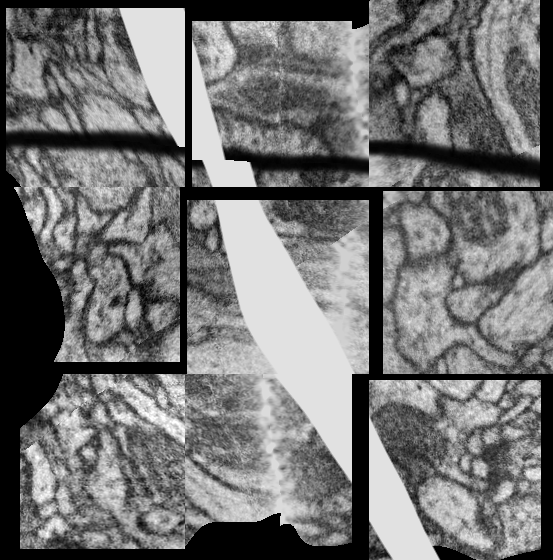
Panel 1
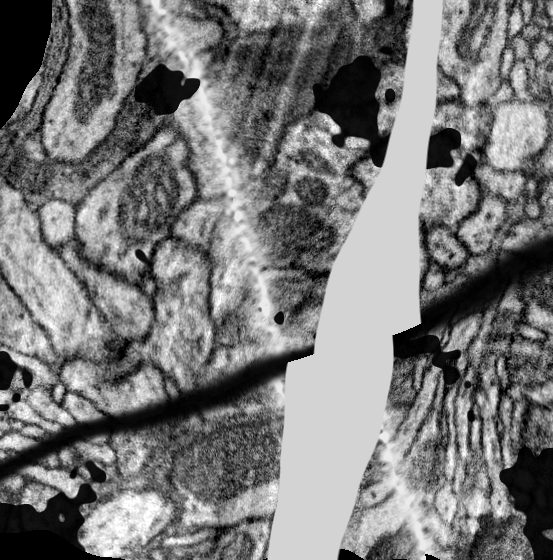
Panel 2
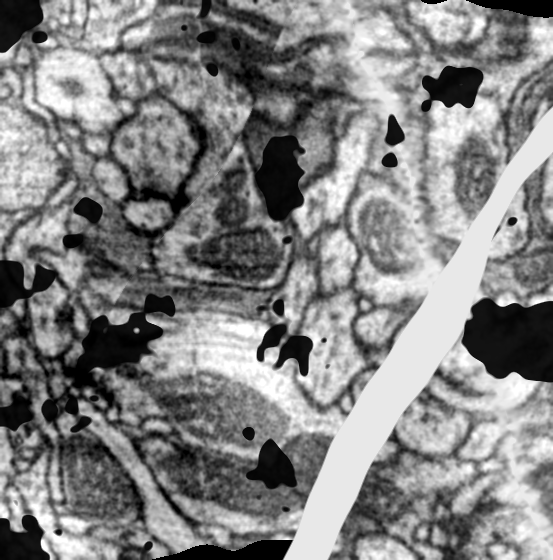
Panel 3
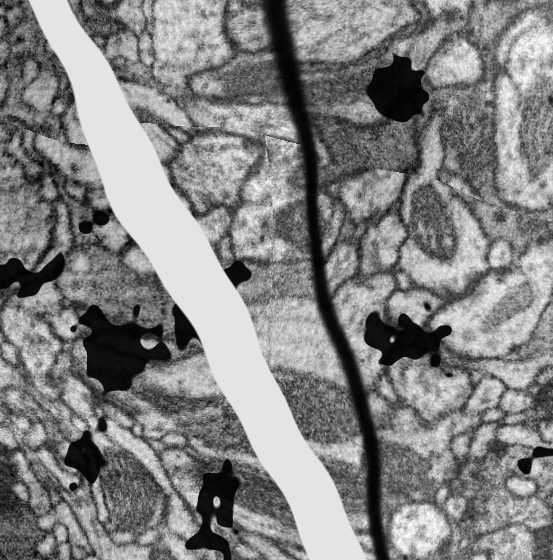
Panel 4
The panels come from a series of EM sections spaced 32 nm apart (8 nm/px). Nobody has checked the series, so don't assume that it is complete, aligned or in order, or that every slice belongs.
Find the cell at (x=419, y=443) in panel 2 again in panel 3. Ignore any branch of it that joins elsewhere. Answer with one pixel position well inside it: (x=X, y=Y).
(x=97, y=492)

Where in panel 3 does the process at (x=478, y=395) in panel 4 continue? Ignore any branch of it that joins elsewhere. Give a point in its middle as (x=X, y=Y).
(x=484, y=435)

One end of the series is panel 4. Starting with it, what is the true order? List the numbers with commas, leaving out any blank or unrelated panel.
4, 3, 1, 2

